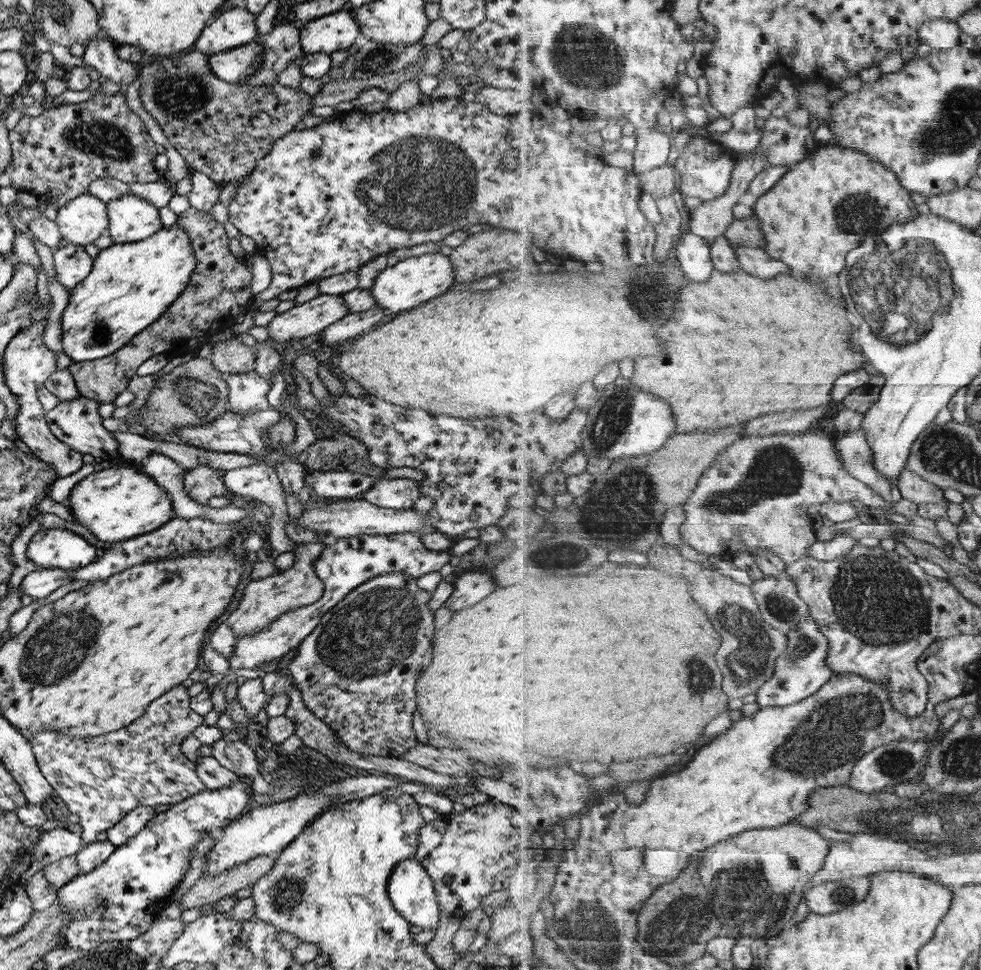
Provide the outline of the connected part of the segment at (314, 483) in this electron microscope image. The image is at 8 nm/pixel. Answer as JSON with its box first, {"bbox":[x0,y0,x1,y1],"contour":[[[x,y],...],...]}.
{"bbox":[305,472,373,500],"contour":[[[311,472],[305,473],[305,484],[311,487],[315,496],[326,497],[327,500],[351,499],[363,494],[373,484],[369,476],[355,472]]]}

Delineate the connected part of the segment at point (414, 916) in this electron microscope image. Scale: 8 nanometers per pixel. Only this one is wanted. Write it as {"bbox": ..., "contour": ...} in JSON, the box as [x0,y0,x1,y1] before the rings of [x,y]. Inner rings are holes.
{"bbox":[387,857,440,930],"contour":[[[414,857],[400,860],[391,869],[387,881],[387,896],[393,908],[413,926],[421,930],[434,930],[439,920],[440,908],[437,904],[436,894],[430,882],[429,875],[425,869],[414,859]]]}

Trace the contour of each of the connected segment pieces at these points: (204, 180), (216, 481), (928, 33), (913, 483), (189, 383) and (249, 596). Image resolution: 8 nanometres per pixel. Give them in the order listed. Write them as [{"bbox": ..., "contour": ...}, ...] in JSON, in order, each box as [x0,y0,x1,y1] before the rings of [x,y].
[{"bbox":[186,168,221,213],"contour":[[[186,168],[186,176],[191,183],[191,191],[186,195],[189,207],[197,209],[197,211],[209,213],[209,209],[213,205],[218,204],[218,195],[221,185],[213,182],[204,174],[196,170]]]},{"bbox":[184,464,227,504],"contour":[[[206,464],[191,468],[184,475],[184,492],[199,504],[205,503],[211,496],[225,494],[227,488],[221,481],[223,472],[218,468],[209,468]]]},{"bbox":[919,19,961,50],"contour":[[[936,19],[926,22],[920,28],[919,36],[923,42],[932,48],[949,50],[960,44],[961,32],[961,27],[956,21]]]},{"bbox":[897,468,946,505],"contour":[[[907,468],[899,477],[897,489],[902,492],[902,498],[916,505],[941,504],[946,501],[942,489]]]},{"bbox":[135,356,228,442],"contour":[[[193,356],[171,369],[170,372],[157,377],[149,390],[144,409],[135,412],[148,432],[156,434],[160,440],[179,442],[174,436],[176,428],[195,424],[203,426],[227,410],[228,388],[222,379],[222,373],[213,368],[209,358]]]},{"bbox":[223,543,323,638],"contour":[[[319,543],[300,544],[294,549],[294,559],[291,566],[273,575],[249,581],[241,588],[239,602],[226,610],[223,620],[231,627],[235,638],[250,637],[274,621],[281,613],[293,607],[315,602],[323,592],[323,583],[312,571],[312,560],[319,554],[322,545]]]}]

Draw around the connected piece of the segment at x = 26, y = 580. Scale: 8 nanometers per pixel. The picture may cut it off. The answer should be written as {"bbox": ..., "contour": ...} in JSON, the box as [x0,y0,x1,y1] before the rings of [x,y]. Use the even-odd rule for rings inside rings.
{"bbox":[19,568,73,599],"contour":[[[37,568],[24,576],[19,592],[27,594],[31,599],[45,598],[59,586],[73,581],[68,572],[62,568]]]}

